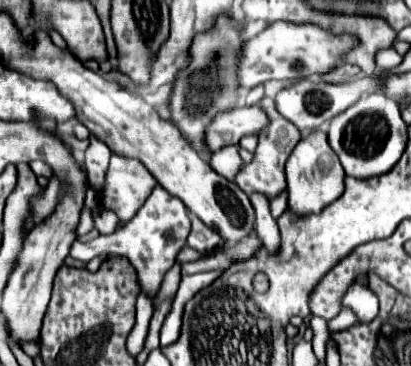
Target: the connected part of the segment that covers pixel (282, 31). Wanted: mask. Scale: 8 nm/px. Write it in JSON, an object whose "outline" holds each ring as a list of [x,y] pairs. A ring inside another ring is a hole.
{"outline":[[[278,22],[262,30],[258,36],[248,40],[236,58],[236,74],[240,88],[250,90],[268,80],[302,80],[310,74],[326,74],[338,60],[338,54],[354,48],[352,36],[332,36],[310,24],[286,24]]]}

